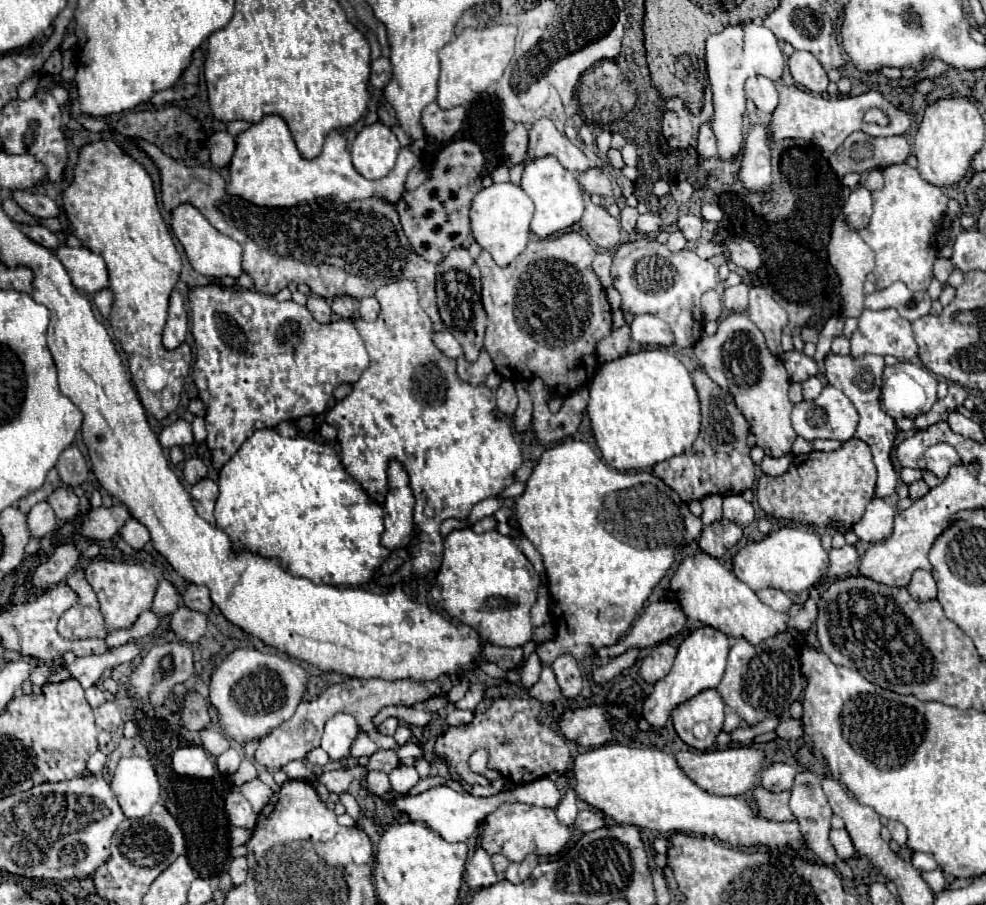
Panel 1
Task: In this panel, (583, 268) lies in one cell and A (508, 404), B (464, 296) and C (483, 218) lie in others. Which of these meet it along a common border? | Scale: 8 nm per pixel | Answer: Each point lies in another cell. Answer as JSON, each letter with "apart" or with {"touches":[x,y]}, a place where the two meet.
{"A":{"touches":[508,379]},"B":{"touches":[481,302]},"C":{"touches":[511,261]}}

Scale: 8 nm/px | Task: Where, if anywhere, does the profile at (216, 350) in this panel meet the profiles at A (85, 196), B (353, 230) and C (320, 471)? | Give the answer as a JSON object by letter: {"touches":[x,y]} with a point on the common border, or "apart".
{"A":{"touches":[193,360]},"B":{"touches":[262,292]},"C":{"touches":[243,443]}}

